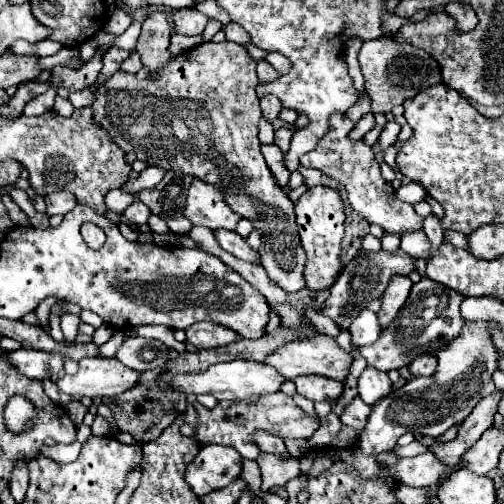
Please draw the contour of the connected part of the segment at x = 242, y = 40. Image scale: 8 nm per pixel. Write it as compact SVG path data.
M236 23L224 25L222 29L224 29L224 33L226 33L226 39L230 39L230 41L234 41L234 43L238 43L238 45L244 45L244 47L246 47L246 45L252 43L250 35L244 33L244 29L240 29L240 25L236 25Z

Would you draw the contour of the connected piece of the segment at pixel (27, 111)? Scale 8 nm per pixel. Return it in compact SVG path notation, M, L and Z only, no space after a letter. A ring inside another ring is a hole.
M50 87L48 91L44 91L42 95L34 97L32 101L28 101L28 105L24 105L24 115L40 115L46 111L52 111L52 97L58 93L58 88Z

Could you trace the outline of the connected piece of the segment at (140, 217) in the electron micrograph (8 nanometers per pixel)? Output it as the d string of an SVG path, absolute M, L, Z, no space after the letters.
M136 199L136 201L124 211L124 215L126 215L132 223L146 223L148 217L150 217L150 209L148 209L142 201Z

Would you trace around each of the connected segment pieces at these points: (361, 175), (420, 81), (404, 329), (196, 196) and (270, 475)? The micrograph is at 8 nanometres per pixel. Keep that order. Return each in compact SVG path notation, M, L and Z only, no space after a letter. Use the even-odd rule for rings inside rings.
M334 113L330 117L330 129L328 129L328 133L318 141L316 149L312 149L310 153L306 153L306 155L300 157L300 163L304 167L320 169L322 173L330 175L340 185L344 185L344 189L348 193L350 205L368 223L376 223L384 231L388 231L388 233L400 233L400 235L412 233L412 231L420 231L422 229L422 217L414 211L414 207L410 203L400 201L394 195L394 187L384 181L384 177L380 175L380 165L376 161L374 147L366 145L364 141L356 141L356 143L350 141L348 133L352 129L354 129L354 123L344 113Z
M392 37L364 41L358 51L358 61L364 75L364 89L372 101L372 113L390 113L394 105L402 105L422 89L442 81L436 59L408 43L394 43Z
M422 277L418 283L412 285L412 291L406 299L406 305L398 311L396 319L380 331L380 337L368 345L360 347L360 353L366 357L370 367L376 367L378 371L390 371L406 367L412 357L416 357L416 351L428 349L430 345L436 345L436 341L448 339L452 341L460 329L462 329L462 317L460 317L460 303L464 301L464 295L460 295L454 289L448 289L428 277Z
M196 177L192 179L192 185L188 189L184 217L190 219L192 225L204 225L210 229L222 227L230 231L234 231L238 221L242 219L238 213L232 213L232 209L228 209L224 193L218 189L218 185L206 183Z
M262 453L258 457L258 465L262 471L262 491L268 491L270 487L284 487L290 479L298 477L300 473L298 459L294 457L282 461L278 455Z

